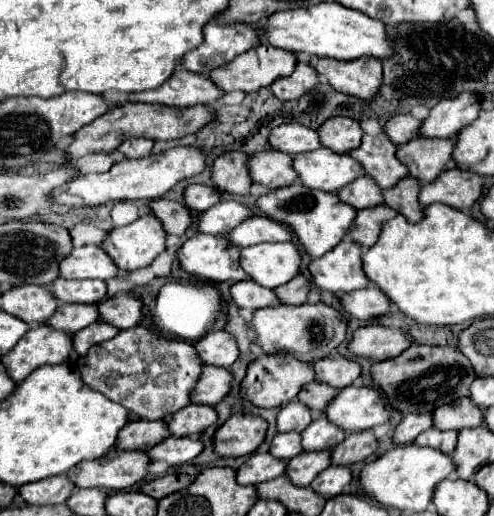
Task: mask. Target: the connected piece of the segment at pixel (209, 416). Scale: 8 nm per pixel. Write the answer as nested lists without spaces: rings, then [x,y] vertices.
[[[189,404],[165,422],[173,436],[199,436],[217,422],[217,410],[207,404]]]

